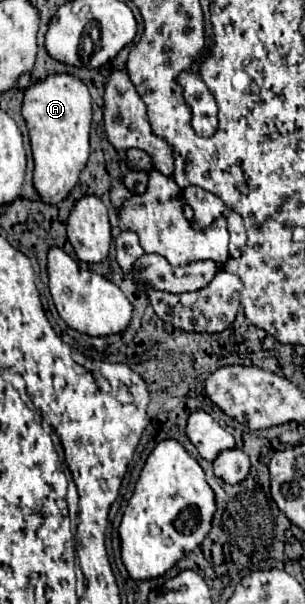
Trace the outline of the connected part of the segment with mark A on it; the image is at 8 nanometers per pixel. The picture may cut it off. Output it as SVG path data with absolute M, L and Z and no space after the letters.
M50 74L44 80L30 84L24 90L22 116L28 124L30 144L34 154L34 188L42 196L44 202L56 204L70 194L70 190L78 182L78 174L82 172L90 146L90 122L92 122L92 106L90 92L86 84L72 74Z

